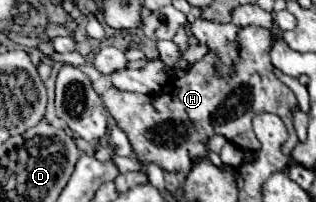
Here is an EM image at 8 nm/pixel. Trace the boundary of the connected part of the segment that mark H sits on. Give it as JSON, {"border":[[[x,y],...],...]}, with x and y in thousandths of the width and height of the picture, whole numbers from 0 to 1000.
{"border":[[[782,129],[756,149],[750,208],[763,208],[763,287],[750,287],[750,327],[737,327],[737,366],[725,366],[725,386],[687,386],[687,267],[655,257],[573,376],[547,376],[497,475],[377,455],[370,436],[345,436],[320,465],[320,495],[332,505],[351,584],[383,644],[396,644],[434,792],[453,812],[484,802],[547,861],[592,861],[623,782],[655,772],[661,683],[680,663],[712,673],[763,743],[813,752],[826,703],[794,634],[794,594],[813,554],[864,554],[902,604],[915,683],[889,743],[921,762],[946,703],[921,584],[940,495],[934,465],[858,356],[864,327],[851,257],[864,178],[845,139]]]}

